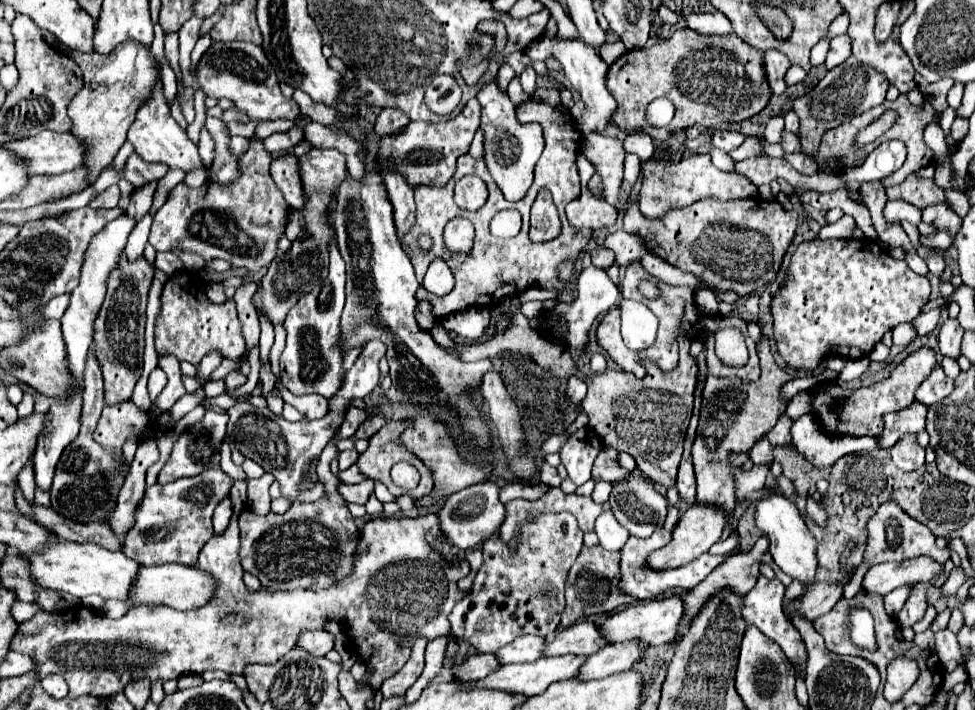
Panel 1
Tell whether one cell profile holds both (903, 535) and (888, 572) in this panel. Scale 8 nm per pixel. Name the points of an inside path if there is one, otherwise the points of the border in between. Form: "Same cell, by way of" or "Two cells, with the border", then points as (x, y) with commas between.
Two cells, with the border (871, 565), (881, 564), (884, 562), (901, 562), (902, 560), (917, 558), (918, 556), (929, 556), (931, 559), (936, 560), (936, 562), (945, 563)

